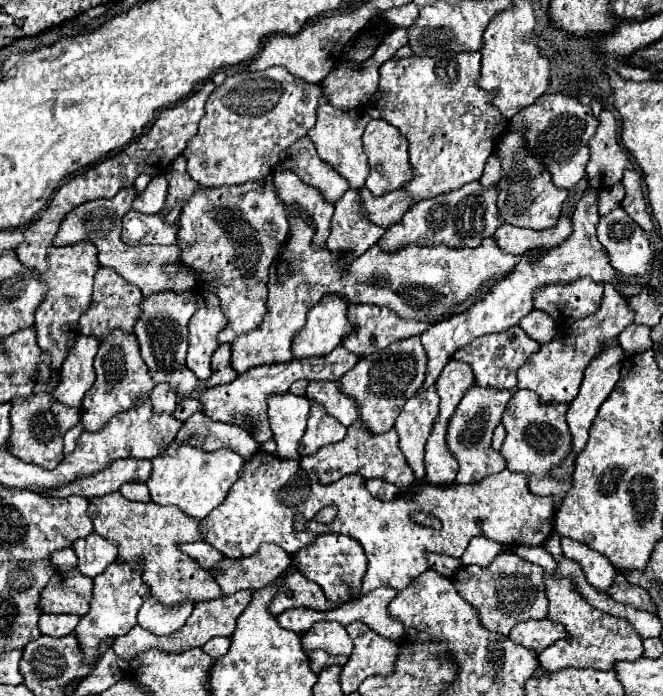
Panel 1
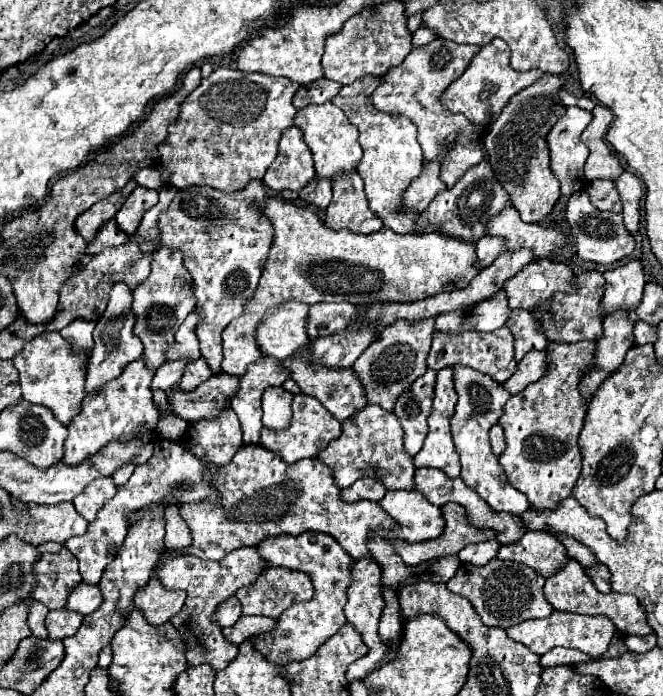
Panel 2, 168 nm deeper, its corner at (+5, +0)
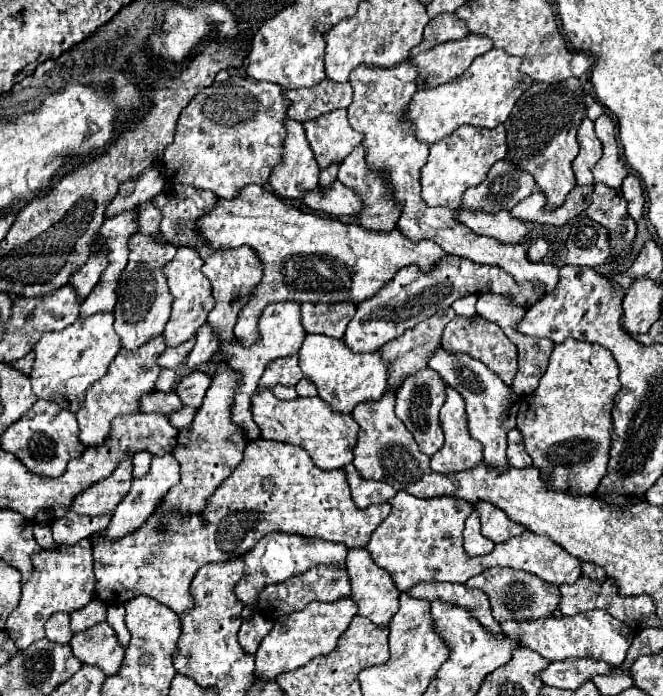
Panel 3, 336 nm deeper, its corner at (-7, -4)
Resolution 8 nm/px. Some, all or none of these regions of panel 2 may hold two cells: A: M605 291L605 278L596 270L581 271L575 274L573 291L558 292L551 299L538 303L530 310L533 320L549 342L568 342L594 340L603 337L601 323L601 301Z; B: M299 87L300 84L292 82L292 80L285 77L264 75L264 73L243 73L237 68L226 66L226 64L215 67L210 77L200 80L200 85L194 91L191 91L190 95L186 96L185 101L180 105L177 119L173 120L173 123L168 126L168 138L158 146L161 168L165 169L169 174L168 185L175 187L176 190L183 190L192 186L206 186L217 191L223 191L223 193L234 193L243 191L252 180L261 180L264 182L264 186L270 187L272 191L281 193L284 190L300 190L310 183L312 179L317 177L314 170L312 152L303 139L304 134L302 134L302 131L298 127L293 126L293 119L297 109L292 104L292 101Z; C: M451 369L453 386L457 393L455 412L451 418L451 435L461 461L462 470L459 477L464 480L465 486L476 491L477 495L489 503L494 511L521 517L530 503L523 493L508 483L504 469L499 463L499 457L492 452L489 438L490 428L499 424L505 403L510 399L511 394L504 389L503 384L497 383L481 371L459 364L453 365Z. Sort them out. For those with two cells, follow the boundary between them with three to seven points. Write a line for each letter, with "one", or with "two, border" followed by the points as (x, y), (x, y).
A: one
B: two, border (292, 126), (289, 126), (281, 134), (277, 154), (265, 170), (261, 180)
C: one

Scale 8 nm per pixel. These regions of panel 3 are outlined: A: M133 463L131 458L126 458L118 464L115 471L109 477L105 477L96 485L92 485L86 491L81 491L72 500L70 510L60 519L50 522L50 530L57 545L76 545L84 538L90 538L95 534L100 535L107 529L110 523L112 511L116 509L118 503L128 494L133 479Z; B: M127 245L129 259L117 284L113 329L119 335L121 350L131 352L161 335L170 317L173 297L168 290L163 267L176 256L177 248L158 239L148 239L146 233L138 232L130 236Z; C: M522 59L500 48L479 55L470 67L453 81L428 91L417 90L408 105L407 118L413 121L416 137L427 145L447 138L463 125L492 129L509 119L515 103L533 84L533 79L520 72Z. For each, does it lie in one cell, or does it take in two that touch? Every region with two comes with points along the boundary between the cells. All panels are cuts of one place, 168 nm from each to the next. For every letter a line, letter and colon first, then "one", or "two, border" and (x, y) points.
A: two, border (70, 510), (81, 514), (110, 514)
B: one
C: one

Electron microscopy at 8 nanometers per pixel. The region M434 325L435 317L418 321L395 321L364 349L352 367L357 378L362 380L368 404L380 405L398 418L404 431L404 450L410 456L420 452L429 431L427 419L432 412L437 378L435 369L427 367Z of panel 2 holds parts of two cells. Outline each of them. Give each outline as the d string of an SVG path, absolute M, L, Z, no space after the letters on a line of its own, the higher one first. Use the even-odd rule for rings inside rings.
M435 317L418 321L399 319L386 327L370 343L352 367L357 378L362 380L368 404L380 405L382 409L393 412L394 405L409 384L419 375L424 375L427 358L431 348L432 332L435 331Z
M427 369L414 383L400 394L393 408L404 431L404 450L415 456L423 447L429 426L428 416L432 412L434 387L437 378L435 369Z

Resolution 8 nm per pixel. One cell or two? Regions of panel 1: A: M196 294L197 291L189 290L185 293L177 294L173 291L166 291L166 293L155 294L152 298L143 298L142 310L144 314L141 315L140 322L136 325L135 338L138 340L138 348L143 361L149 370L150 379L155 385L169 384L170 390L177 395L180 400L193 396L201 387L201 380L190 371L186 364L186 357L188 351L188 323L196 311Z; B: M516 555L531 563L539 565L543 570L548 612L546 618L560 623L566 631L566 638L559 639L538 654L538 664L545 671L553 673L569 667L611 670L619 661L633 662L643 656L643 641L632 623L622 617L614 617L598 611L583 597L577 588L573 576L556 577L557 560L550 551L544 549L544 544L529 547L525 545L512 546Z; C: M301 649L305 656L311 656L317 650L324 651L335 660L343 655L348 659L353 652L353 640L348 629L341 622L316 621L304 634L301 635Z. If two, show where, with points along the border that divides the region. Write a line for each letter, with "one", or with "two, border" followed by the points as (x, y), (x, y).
A: one
B: one
C: one

